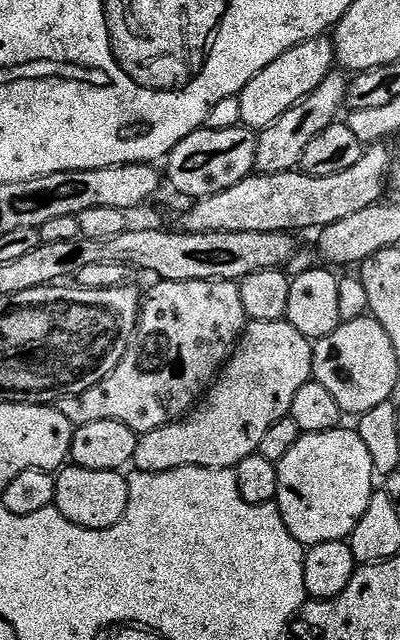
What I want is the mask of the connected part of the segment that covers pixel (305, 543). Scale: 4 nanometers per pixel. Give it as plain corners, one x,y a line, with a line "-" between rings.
335,429
333,431
325,431
324,433
312,433
311,435
301,435
296,441
296,445
292,445
292,450
287,453
280,462
278,462
278,512
284,517
284,525
288,525
288,533
292,533
292,537
296,537
296,541
300,541
302,546
309,549
327,543
328,541
336,541
337,539
346,541
356,529
356,525
360,521
360,517
364,517
364,509
368,509
368,501
373,497
376,484
376,472
372,465
372,456
369,455
368,449
364,445
364,441
360,441
357,430
342,431
343,429

